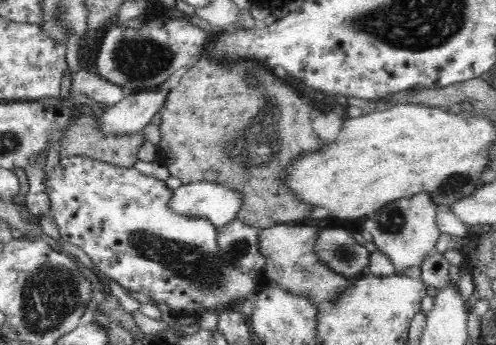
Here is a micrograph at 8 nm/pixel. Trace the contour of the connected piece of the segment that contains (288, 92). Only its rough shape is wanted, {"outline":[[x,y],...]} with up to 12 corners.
{"outline":[[202,53],[161,109],[156,161],[243,191],[258,229],[312,217],[286,184],[322,149],[260,62]]}

